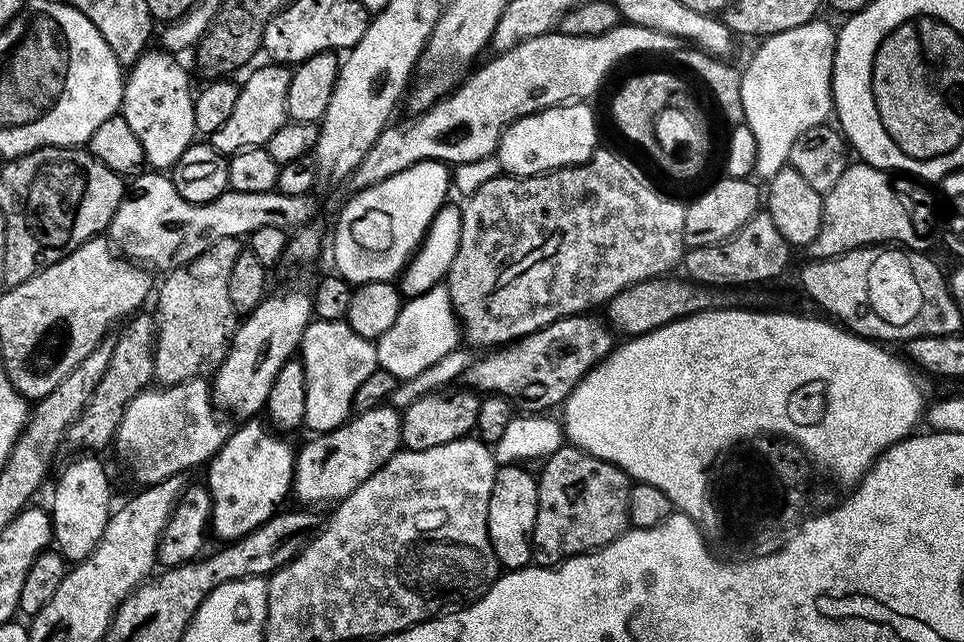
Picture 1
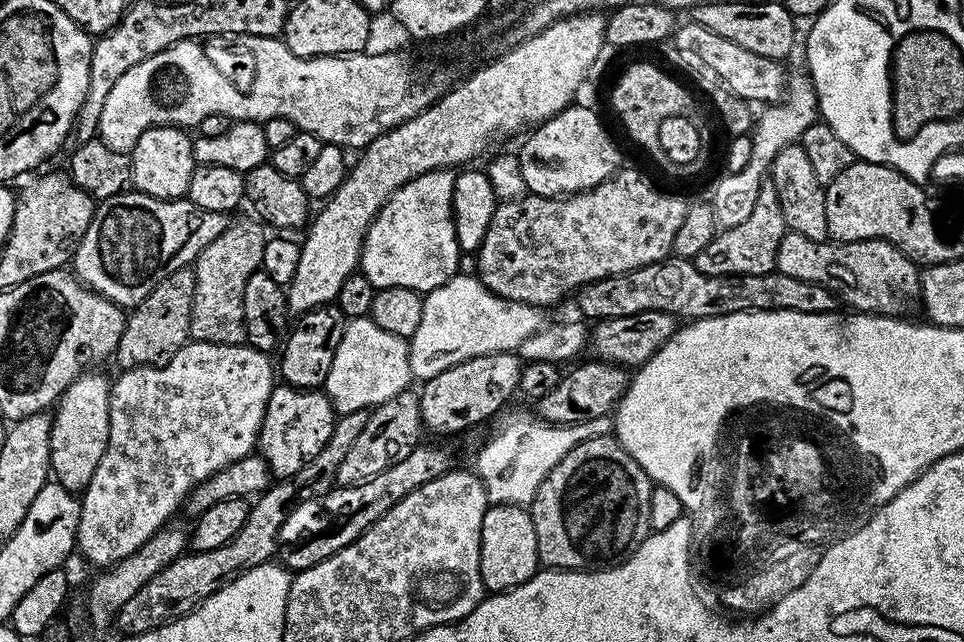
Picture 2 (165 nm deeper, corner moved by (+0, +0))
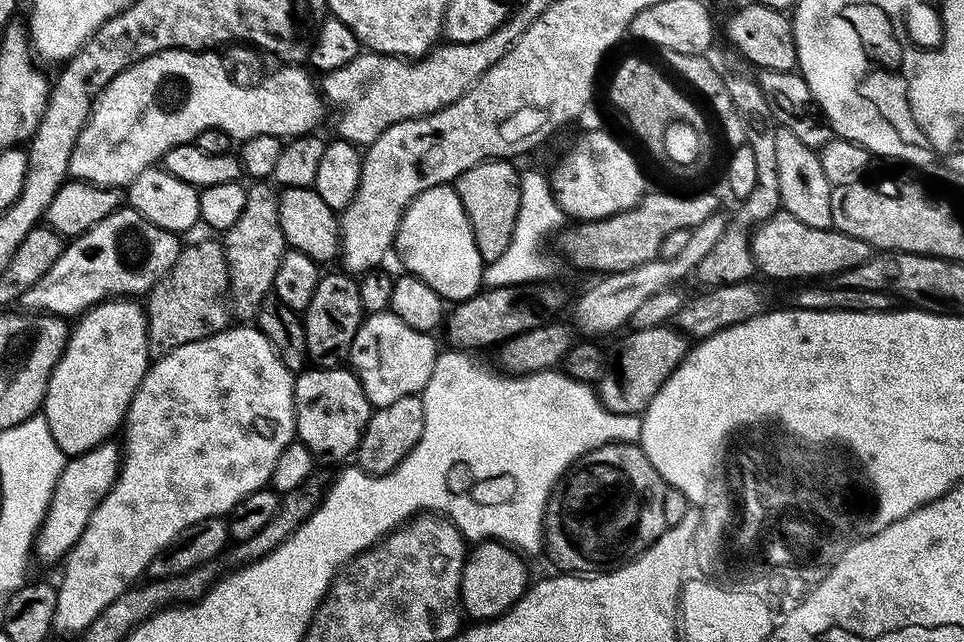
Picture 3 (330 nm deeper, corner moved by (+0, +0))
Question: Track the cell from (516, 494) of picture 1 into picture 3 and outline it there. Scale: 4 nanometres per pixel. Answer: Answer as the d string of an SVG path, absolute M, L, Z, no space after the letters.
M481 540L467 553L460 583L460 607L469 621L494 620L524 597L530 587L525 557L498 540Z

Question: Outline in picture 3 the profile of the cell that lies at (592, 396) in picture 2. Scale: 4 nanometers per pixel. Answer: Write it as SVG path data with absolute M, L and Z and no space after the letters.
M672 326L629 331L628 337L616 352L616 361L607 365L604 377L598 382L602 406L614 414L640 416L654 402L654 394L662 390L666 378L674 374L690 351L690 341L683 332Z

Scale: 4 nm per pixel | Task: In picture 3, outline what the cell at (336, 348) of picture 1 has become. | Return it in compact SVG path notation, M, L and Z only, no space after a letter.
M391 310L373 316L365 315L358 326L358 334L354 334L348 360L373 409L390 406L390 402L398 402L398 398L423 393L430 382L430 374L434 374L438 355L438 347L432 339L429 333L410 330L410 326L406 326L406 322L402 322L402 318L395 316Z

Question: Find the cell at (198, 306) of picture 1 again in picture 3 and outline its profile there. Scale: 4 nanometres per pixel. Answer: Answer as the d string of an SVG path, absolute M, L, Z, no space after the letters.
M252 182L247 185L242 214L238 214L238 222L234 222L234 226L223 233L222 243L228 267L231 315L235 319L237 316L240 322L255 321L262 298L272 292L274 274L278 274L278 262L282 262L286 251L282 226L278 226L278 192L271 183Z

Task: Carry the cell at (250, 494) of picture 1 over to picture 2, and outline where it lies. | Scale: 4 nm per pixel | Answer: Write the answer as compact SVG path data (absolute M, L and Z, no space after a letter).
M283 382L277 383L270 394L270 402L266 402L266 414L262 418L258 441L258 455L268 463L269 473L277 481L289 480L291 476L298 474L298 470L309 464L314 454L318 454L318 450L322 450L322 446L330 442L330 434L334 430L337 419L338 413L323 391L295 388Z

